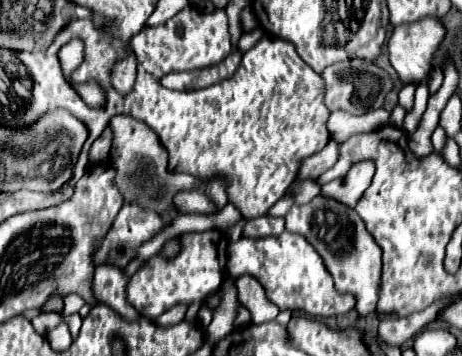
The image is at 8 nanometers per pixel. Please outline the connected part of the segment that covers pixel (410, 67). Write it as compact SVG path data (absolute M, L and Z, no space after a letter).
M431 17L427 21L417 21L415 25L395 27L395 31L389 39L387 51L389 51L389 61L397 69L399 79L401 79L403 85L421 83L427 77L427 73L431 71L431 57L437 51L443 35L445 35L443 25L439 23L439 19L431 19Z

